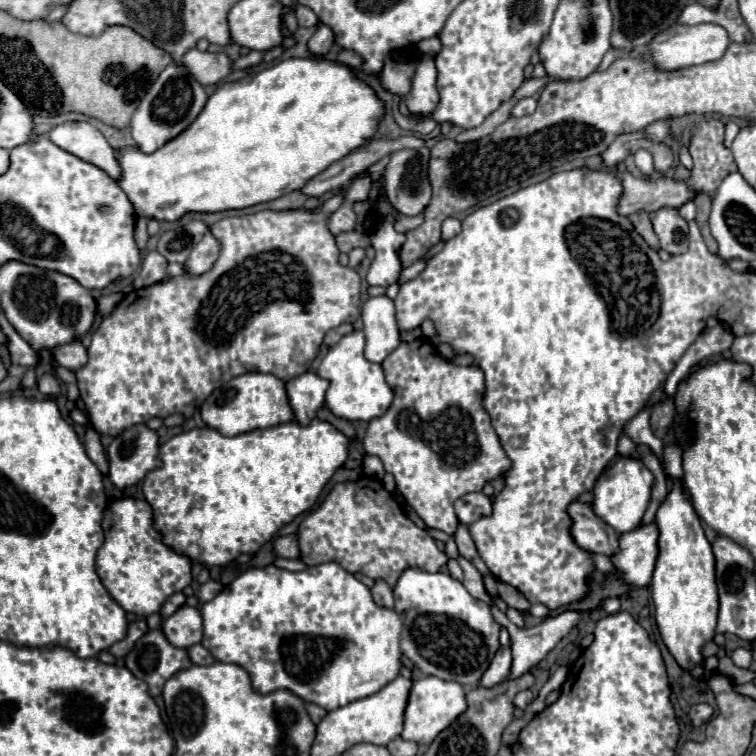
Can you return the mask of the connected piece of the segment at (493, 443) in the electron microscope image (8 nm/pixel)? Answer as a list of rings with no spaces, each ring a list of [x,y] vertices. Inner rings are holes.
[[[420,337],[410,343],[400,343],[382,363],[386,381],[394,391],[390,409],[368,423],[366,437],[362,441],[368,455],[380,457],[384,469],[394,475],[396,489],[402,493],[406,503],[422,517],[430,529],[440,529],[454,535],[458,519],[454,515],[454,501],[466,493],[482,491],[484,483],[500,477],[510,469],[510,461],[500,447],[498,435],[490,425],[490,417],[482,407],[484,397],[484,373],[480,367],[456,367],[438,355],[436,347]]]

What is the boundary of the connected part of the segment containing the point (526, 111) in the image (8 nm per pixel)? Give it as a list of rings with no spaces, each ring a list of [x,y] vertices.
[[[528,97],[528,99],[522,99],[516,103],[516,107],[512,109],[512,115],[514,117],[524,117],[524,115],[532,115],[536,111],[536,99],[534,97]]]

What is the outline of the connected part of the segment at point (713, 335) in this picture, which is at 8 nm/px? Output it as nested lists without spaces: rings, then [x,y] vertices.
[[[718,323],[714,329],[706,329],[692,345],[690,349],[684,353],[684,357],[678,361],[678,365],[674,367],[674,371],[668,375],[666,383],[664,383],[664,395],[666,399],[670,399],[676,393],[676,383],[690,371],[692,365],[700,363],[702,359],[716,355],[716,353],[724,353],[730,349],[734,341],[734,335],[730,331],[730,327],[726,323]]]

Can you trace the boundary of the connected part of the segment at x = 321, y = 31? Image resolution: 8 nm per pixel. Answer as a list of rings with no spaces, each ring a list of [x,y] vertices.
[[[322,25],[316,29],[314,37],[308,41],[308,49],[310,49],[310,53],[328,53],[332,43],[334,43],[332,31],[326,25]]]

